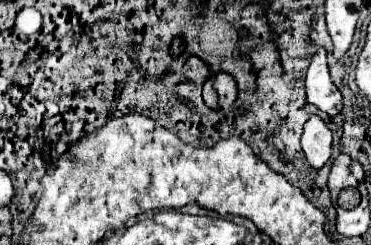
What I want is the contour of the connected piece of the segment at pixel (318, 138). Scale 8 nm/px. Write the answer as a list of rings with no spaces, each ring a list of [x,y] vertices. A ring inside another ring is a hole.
[[[312,115],[306,121],[302,133],[302,151],[306,153],[308,163],[314,169],[320,169],[330,159],[330,149],[332,149],[330,129],[318,115]]]

